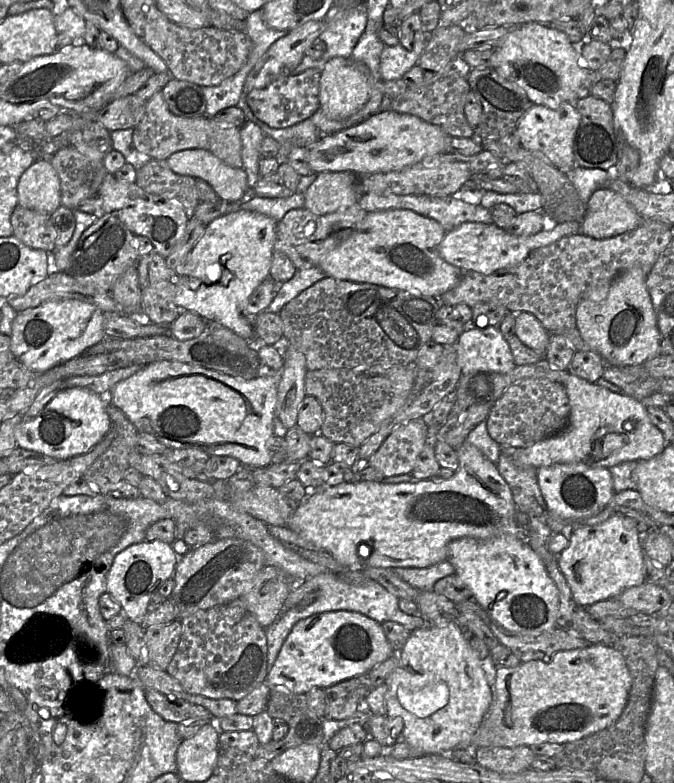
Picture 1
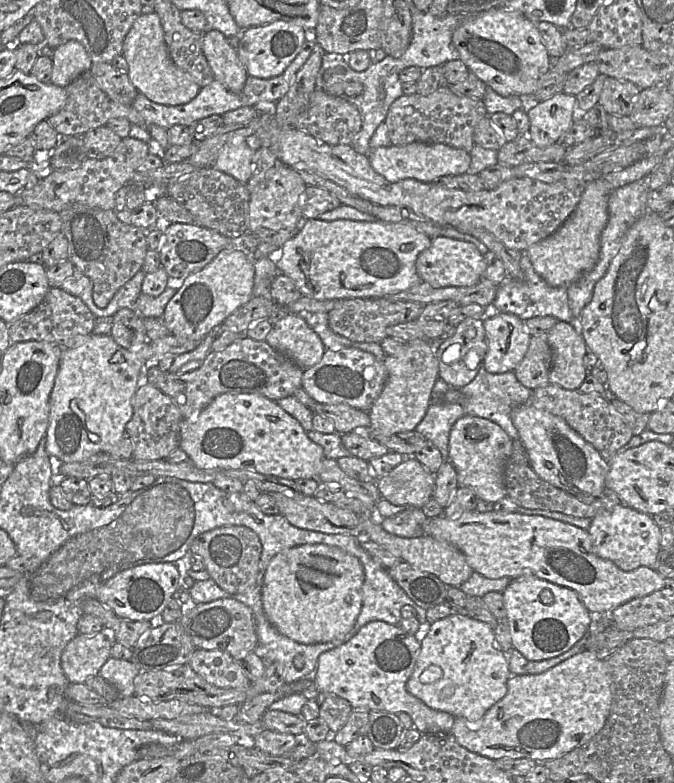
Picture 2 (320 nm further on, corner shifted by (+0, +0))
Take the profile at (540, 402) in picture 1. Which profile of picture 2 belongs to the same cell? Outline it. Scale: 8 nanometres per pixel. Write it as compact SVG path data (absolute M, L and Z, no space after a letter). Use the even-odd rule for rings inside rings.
M547 384L532 392L529 403L563 418L567 424L589 442L600 455L610 461L633 436L629 426L612 406L610 401L599 393L582 393L568 390L555 384Z

